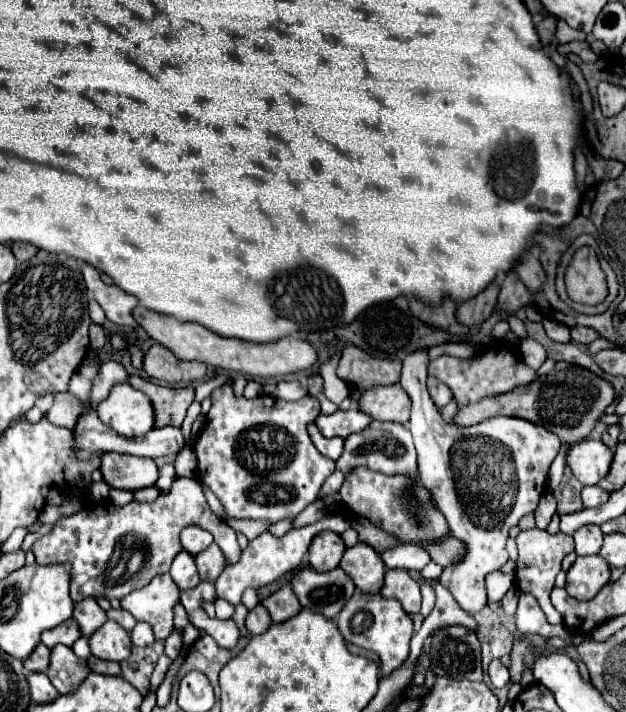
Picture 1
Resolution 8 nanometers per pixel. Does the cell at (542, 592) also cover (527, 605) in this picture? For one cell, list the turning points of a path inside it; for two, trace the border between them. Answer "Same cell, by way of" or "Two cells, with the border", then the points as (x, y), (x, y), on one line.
Two cells, with the border (521, 591), (531, 592), (536, 597), (540, 608), (544, 611), (550, 624), (558, 625), (563, 623)

